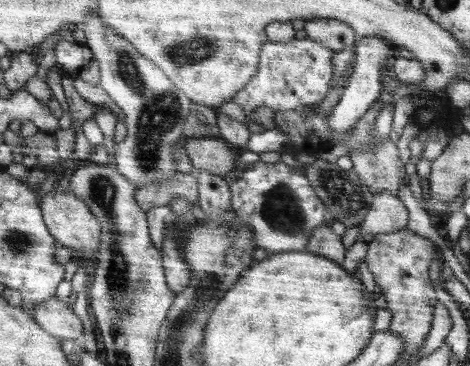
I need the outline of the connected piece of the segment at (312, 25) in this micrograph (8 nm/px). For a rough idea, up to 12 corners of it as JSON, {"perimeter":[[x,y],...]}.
{"perimeter":[[338,19],[306,20],[312,40],[334,52],[355,45],[357,33]]}

